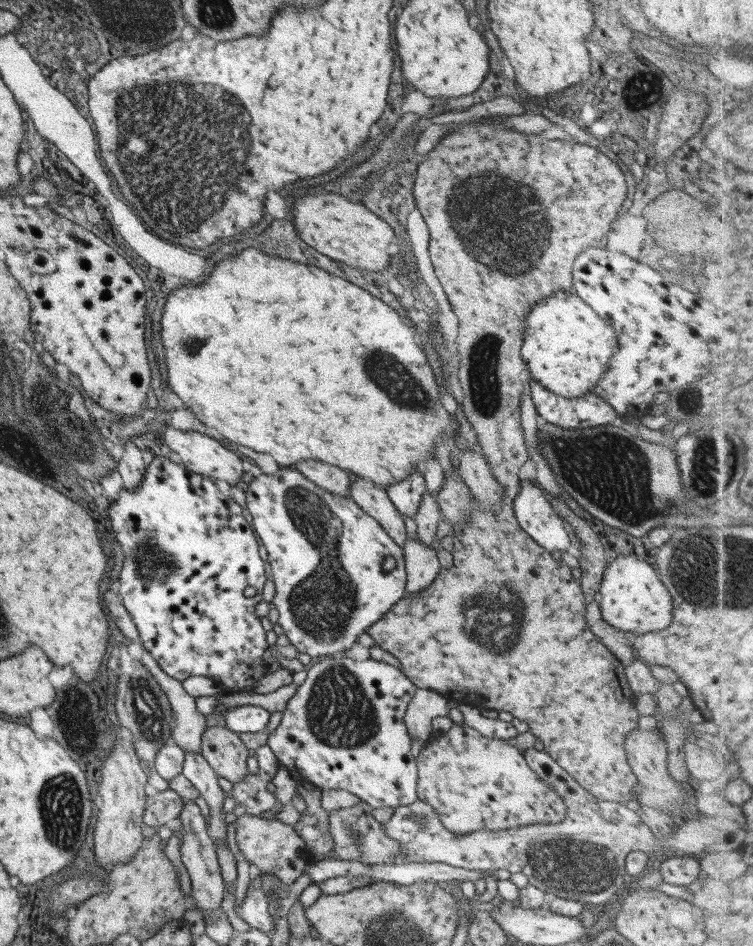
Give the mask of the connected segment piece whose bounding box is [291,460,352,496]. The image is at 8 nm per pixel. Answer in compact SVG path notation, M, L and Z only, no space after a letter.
M313 460L299 462L299 464L295 463L291 467L325 492L330 492L337 496L348 496L347 486L350 485L352 476L347 476L339 468L333 468L333 466L321 464L321 462L313 462Z

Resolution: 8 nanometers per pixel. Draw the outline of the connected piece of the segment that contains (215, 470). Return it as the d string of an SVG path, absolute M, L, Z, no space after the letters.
M167 421L163 434L161 434L161 440L163 440L164 444L169 447L170 450L179 456L179 460L189 472L207 476L213 481L217 479L225 480L230 486L239 482L242 475L241 459L237 458L232 451L221 446L221 444L212 437L198 433L197 431L185 433L185 431L171 427Z

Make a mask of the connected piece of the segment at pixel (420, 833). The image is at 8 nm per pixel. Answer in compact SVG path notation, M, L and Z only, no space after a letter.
M530 748L522 756L536 777L563 801L567 808L563 820L549 824L531 823L497 832L479 829L466 835L456 835L446 830L433 809L416 799L409 805L393 809L384 823L384 833L398 842L409 863L444 862L470 870L495 871L503 868L510 873L521 872L521 876L527 877L527 885L536 885L538 889L580 901L585 906L607 902L613 892L622 890L621 877L626 874L624 856L628 852L666 853L670 850L670 854L689 856L691 852L706 847L701 824L694 818L678 822L677 829L666 837L655 837L649 825L641 820L639 812L593 797L544 750Z

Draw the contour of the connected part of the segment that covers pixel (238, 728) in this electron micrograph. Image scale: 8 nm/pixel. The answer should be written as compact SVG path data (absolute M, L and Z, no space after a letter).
M235 706L224 712L225 728L233 733L247 733L265 731L270 714L259 706Z

